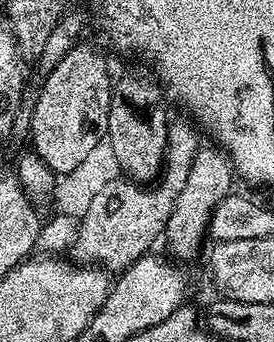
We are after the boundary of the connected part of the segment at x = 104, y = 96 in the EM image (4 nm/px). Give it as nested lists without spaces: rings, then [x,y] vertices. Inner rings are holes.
[[[76,43],[49,76],[41,82],[40,98],[32,113],[29,145],[33,152],[56,175],[73,171],[81,163],[91,161],[94,149],[107,136],[109,103],[111,102],[112,74],[107,74],[107,61],[91,45]]]

